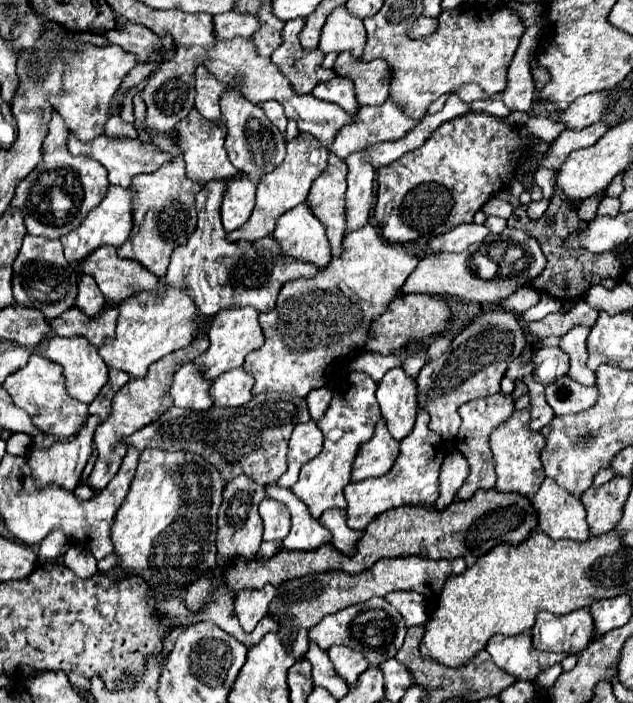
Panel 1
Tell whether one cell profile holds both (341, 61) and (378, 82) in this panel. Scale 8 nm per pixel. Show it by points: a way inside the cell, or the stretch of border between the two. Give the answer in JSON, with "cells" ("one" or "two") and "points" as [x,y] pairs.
{"cells":"one","points":[[360,73]]}

